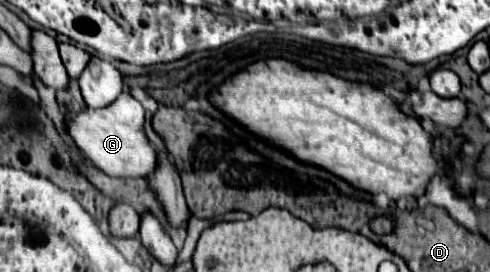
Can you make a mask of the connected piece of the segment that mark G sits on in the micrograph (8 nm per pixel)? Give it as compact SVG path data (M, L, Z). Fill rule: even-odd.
M122 90L110 106L100 110L88 110L86 106L78 114L68 116L68 134L78 150L108 176L136 178L146 176L156 168L156 150L144 134L144 108L128 90Z

